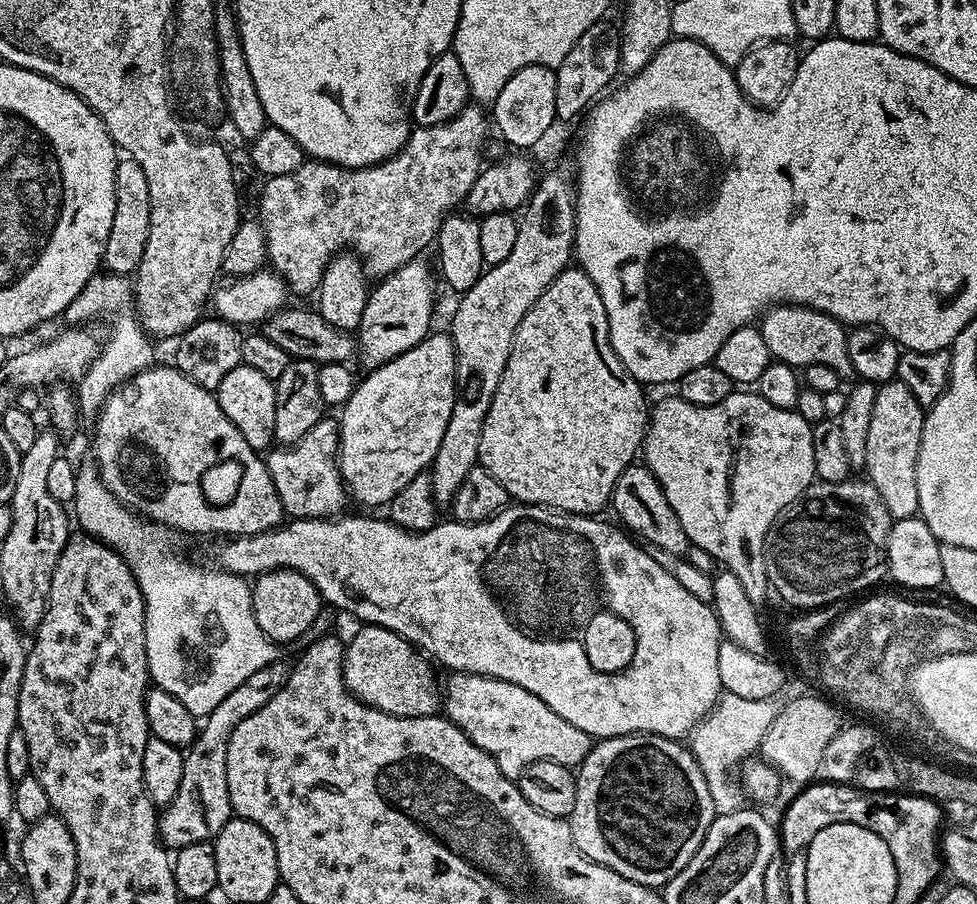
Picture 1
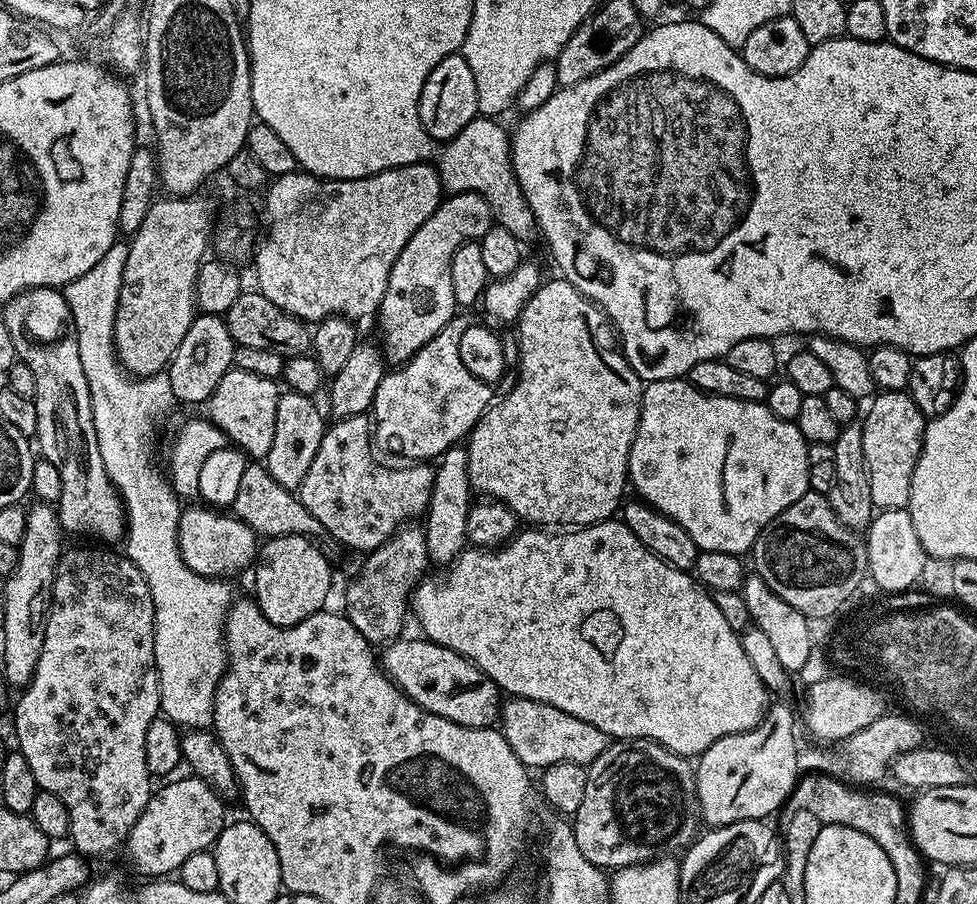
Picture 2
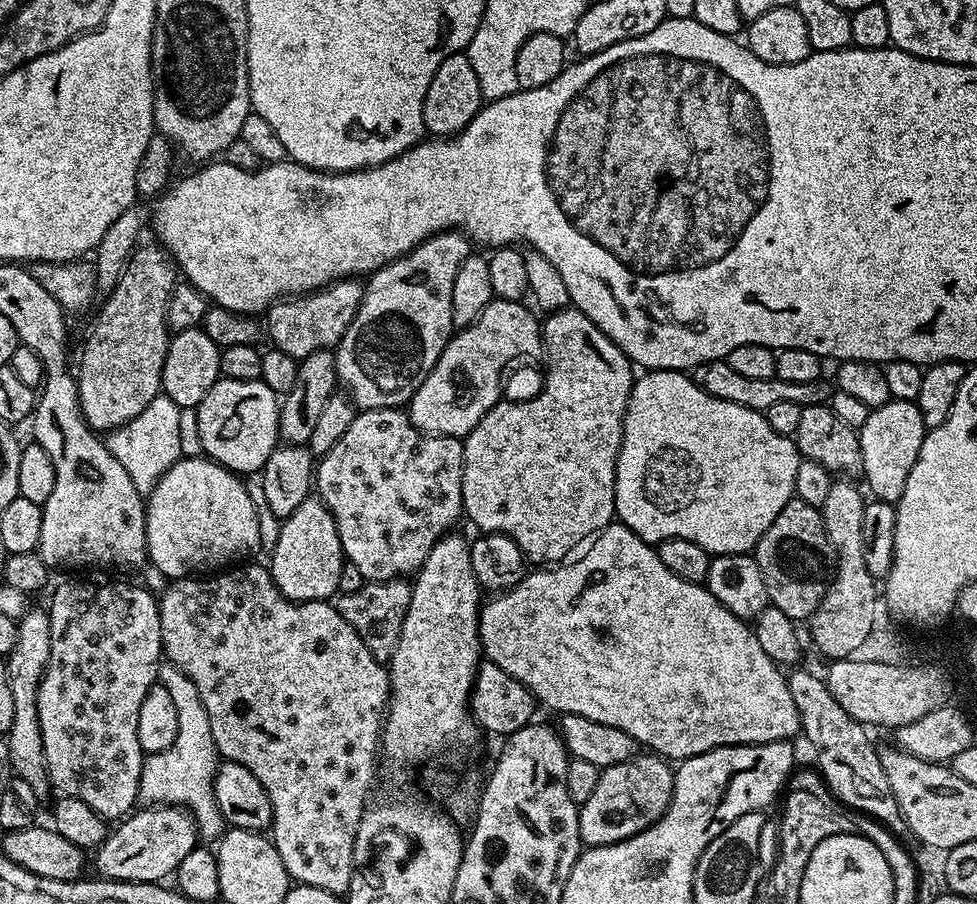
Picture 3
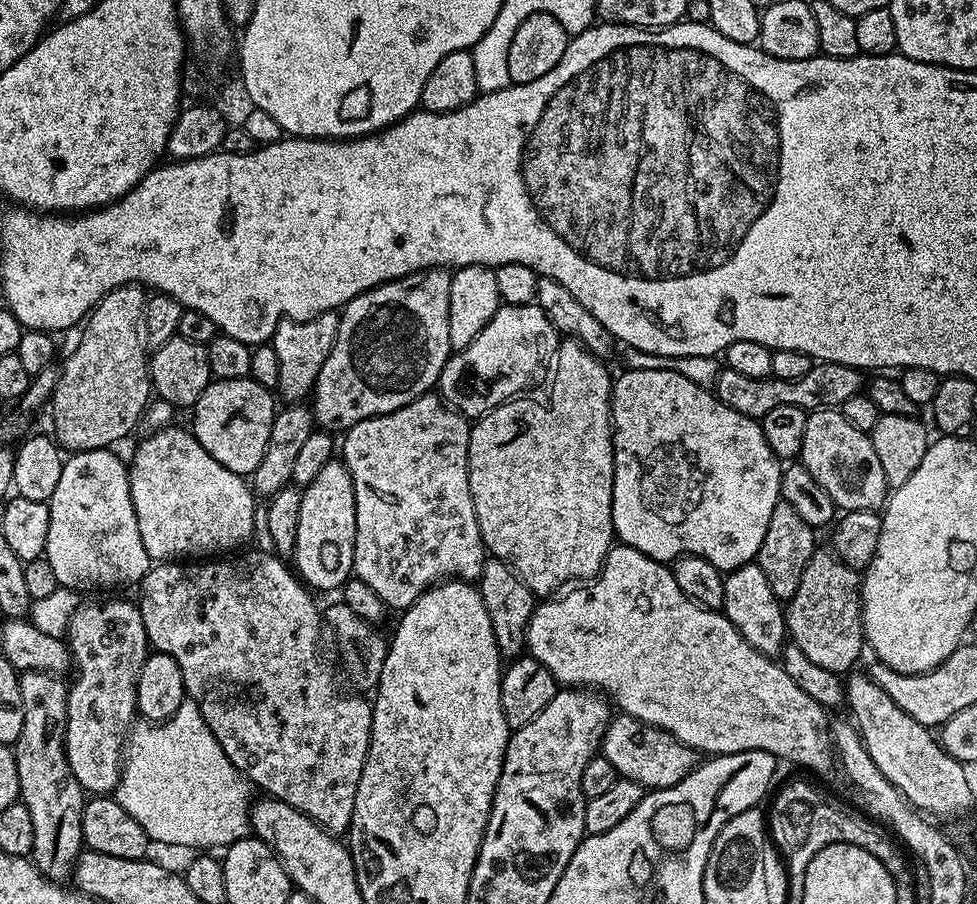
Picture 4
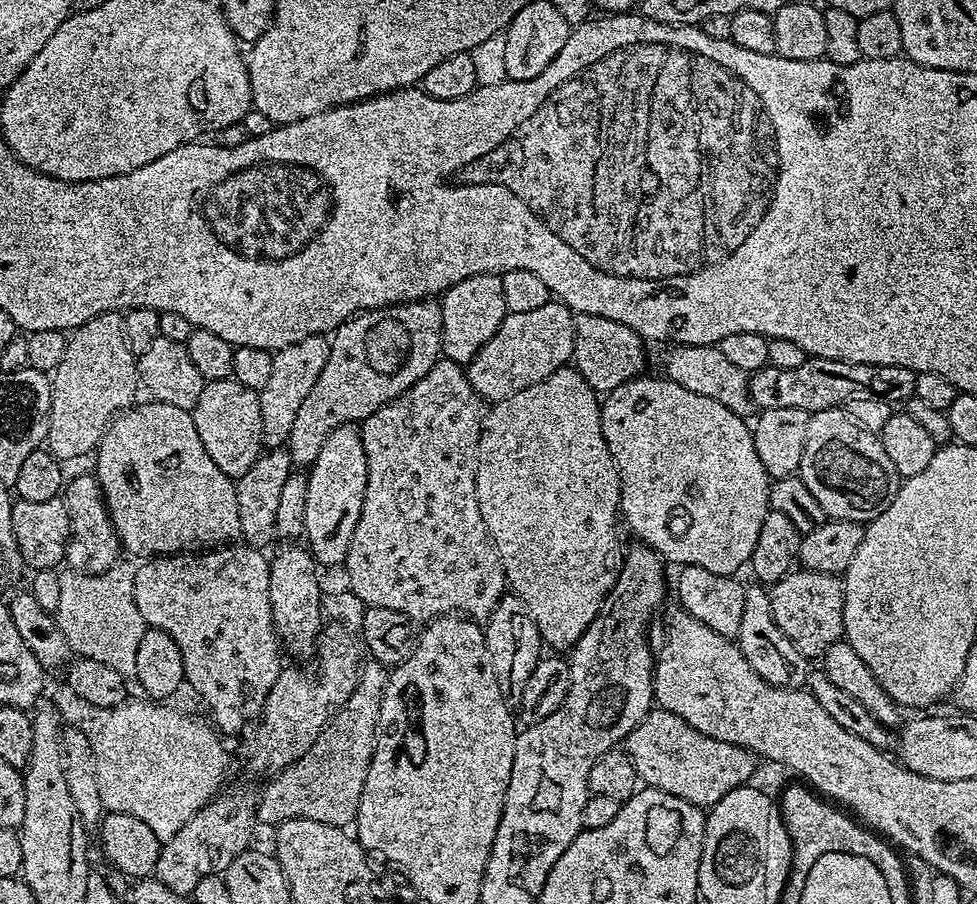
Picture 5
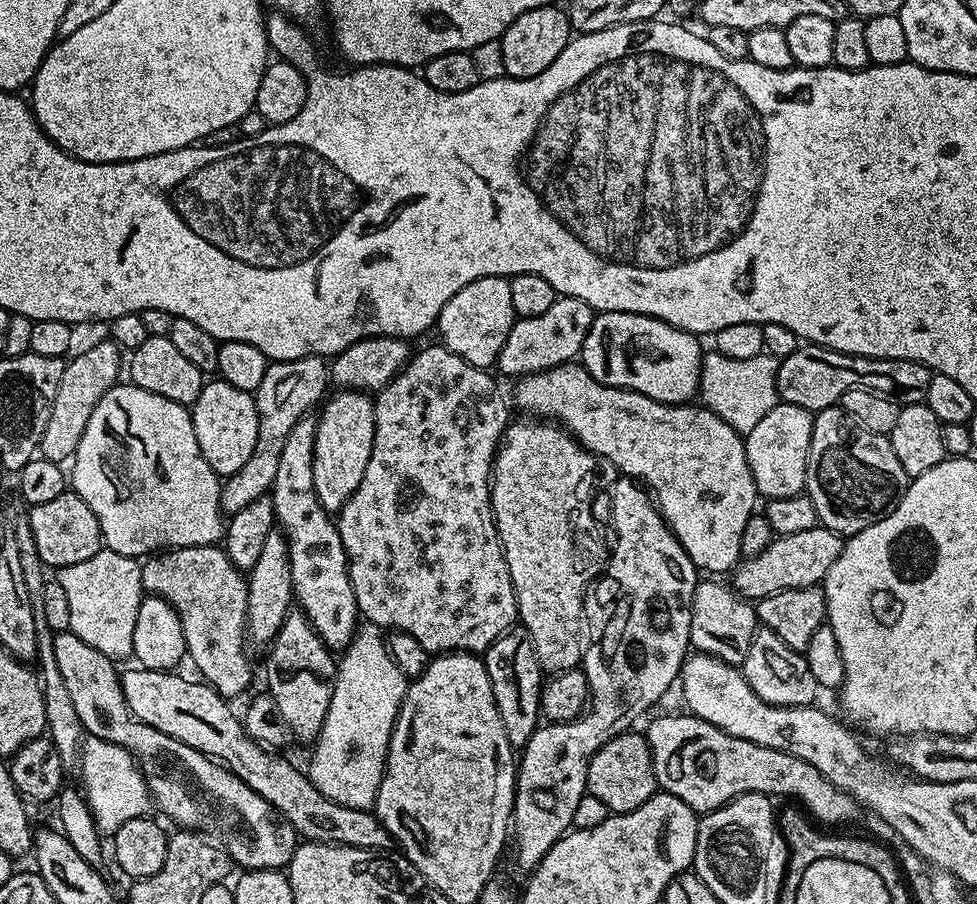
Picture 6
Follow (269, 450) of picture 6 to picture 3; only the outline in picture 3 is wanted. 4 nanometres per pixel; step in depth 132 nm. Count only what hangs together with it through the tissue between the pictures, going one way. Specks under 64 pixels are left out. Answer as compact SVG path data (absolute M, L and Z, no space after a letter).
M359 279L336 280L316 292L305 292L281 298L266 313L266 336L278 350L293 356L298 362L323 348L332 350L342 334L354 322L354 314L364 297L364 284Z

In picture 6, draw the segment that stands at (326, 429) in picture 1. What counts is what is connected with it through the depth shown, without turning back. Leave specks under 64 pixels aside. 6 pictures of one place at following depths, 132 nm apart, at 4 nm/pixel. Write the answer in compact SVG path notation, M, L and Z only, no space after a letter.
M443 346L424 348L413 355L408 363L400 369L398 375L379 389L375 397L376 429L374 430L374 446L370 454L370 462L366 466L366 474L362 474L362 482L358 482L358 490L344 503L338 513L336 529L340 532L344 552L348 556L348 573L354 586L354 598L360 607L360 616L367 623L376 624L382 630L404 632L417 640L419 646L429 654L445 652L470 652L483 654L489 646L517 623L516 595L510 578L510 570L506 566L504 551L498 538L496 519L492 513L492 465L497 451L504 438L504 429L510 423L508 404L496 385L497 377L491 371L475 368L470 362L458 358L450 349Z

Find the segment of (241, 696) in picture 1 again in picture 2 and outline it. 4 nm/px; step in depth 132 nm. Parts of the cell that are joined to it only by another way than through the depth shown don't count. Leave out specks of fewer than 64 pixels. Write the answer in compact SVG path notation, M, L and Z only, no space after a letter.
M191 774L176 779L169 779L165 788L153 791L126 841L129 862L148 878L167 877L179 870L190 854L209 851L226 823L225 801L209 784Z

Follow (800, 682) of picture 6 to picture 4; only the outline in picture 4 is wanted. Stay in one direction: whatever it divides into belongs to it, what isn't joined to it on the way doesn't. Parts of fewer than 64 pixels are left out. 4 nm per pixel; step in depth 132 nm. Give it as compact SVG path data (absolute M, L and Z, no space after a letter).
M755 562L743 564L727 573L724 579L724 607L722 610L727 619L746 638L746 642L764 656L774 658L783 651L787 637L784 606Z

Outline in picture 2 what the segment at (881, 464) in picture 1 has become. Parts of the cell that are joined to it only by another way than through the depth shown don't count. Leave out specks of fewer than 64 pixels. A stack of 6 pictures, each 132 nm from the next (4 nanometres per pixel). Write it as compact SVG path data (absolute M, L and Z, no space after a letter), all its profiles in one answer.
M881 391L868 406L868 413L865 416L863 413L862 416L862 450L866 450L866 470L870 474L872 507L876 510L907 508L914 466L924 445L926 418L920 413L918 406L914 406L907 391Z

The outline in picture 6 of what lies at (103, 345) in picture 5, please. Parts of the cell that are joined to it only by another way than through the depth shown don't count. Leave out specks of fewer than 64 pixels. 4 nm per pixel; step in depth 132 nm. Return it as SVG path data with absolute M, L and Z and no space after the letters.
M104 338L93 348L80 352L64 365L62 382L58 382L58 394L50 406L50 422L46 422L46 430L42 434L38 452L41 457L58 465L71 461L76 453L78 442L82 438L82 430L86 430L86 422L90 422L90 414L94 414L94 406L117 383L122 376L122 352Z

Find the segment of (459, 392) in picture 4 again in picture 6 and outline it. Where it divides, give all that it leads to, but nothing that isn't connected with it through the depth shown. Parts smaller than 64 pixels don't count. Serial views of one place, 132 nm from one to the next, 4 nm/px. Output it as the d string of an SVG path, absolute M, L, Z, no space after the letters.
M560 296L554 306L550 306L550 310L537 314L535 318L517 319L510 334L506 334L502 350L496 356L495 367L500 368L499 375L519 378L575 361L586 342L593 315L593 308L582 298Z

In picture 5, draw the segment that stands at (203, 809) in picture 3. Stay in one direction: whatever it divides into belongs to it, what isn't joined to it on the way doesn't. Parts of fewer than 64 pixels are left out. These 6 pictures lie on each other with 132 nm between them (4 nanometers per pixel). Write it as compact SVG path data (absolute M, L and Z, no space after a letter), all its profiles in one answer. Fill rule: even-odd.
M368 662L361 667L358 686L354 686L354 694L350 694L350 698L346 698L346 706L342 706L342 710L338 710L336 717L324 727L324 733L320 735L318 742L314 742L314 746L310 746L310 750L306 750L306 754L302 758L295 760L290 768L275 773L275 775L265 783L269 784L265 786L264 793L259 793L258 803L256 805L256 820L259 821L259 823L262 822L269 824L269 826L275 826L283 822L283 820L292 820L297 816L298 818L310 818L314 822L326 822L335 828L347 829L349 825L355 821L358 802L362 798L362 786L366 786L366 770L370 770L370 762L374 758L374 750L376 749L376 719L380 713L380 703L382 702L382 694L384 693L384 687L387 681L388 672L383 665ZM148 698L139 699L125 699L124 703L118 704L115 708L111 709L105 715L108 717L105 718L104 725L100 728L100 733L94 736L98 791L108 812L129 812L130 814L134 814L134 818L142 818L142 822L146 822L146 826L150 826L150 830L154 830L154 834L163 842L174 838L174 834L178 834L178 830L182 830L182 826L186 826L186 822L190 822L190 818L195 812L206 807L211 802L212 797L217 795L225 787L226 781L224 781L224 775L228 772L228 756L224 753L223 742L219 740L221 737L207 723L204 725L202 721L195 720L194 717L187 716L186 713L179 712L176 708L167 708L169 706L167 703L153 702Z

